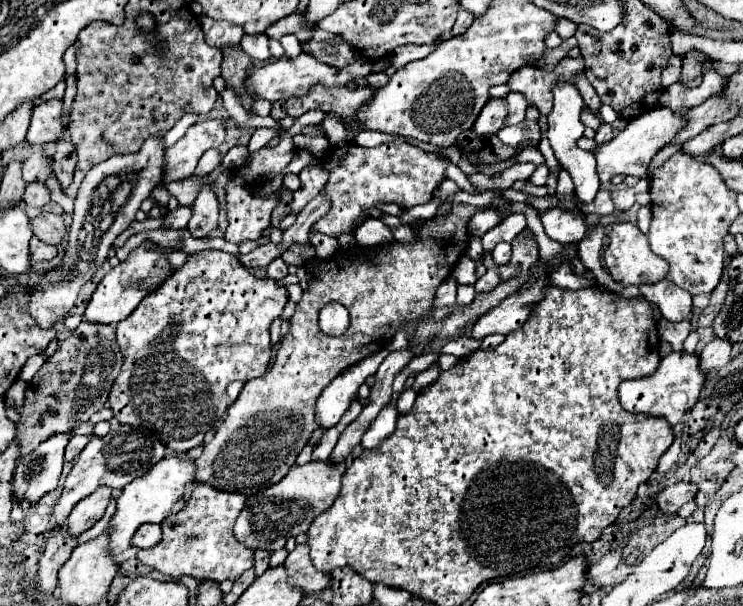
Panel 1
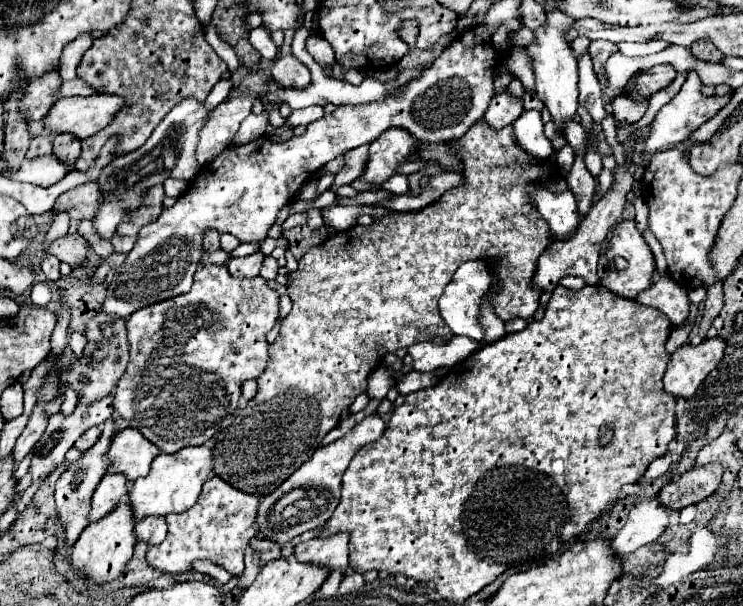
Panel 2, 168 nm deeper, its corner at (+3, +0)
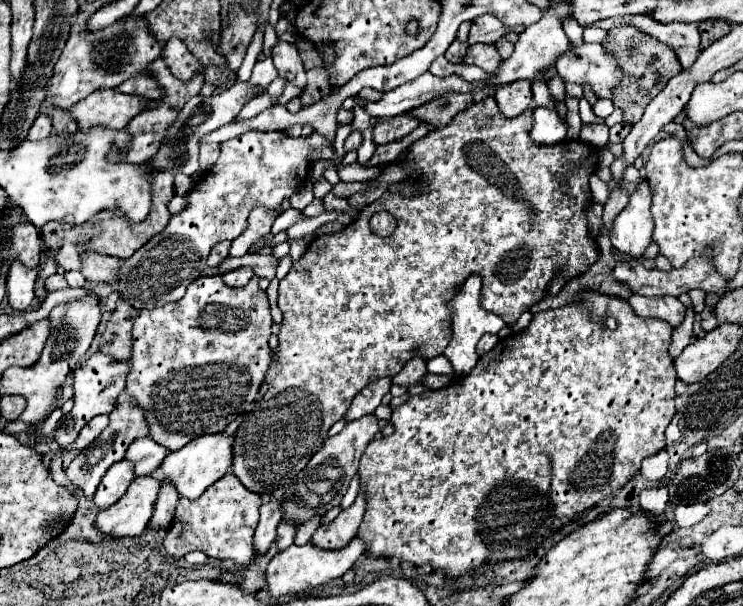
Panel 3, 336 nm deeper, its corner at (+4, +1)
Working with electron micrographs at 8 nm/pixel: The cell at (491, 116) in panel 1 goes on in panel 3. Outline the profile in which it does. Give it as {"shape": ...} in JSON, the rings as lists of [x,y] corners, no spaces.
{"shape":[[[513,81],[509,85],[501,85],[495,89],[495,101],[499,111],[507,117],[513,119],[521,115],[527,107],[533,105],[533,95],[531,95],[531,83],[527,81]]]}

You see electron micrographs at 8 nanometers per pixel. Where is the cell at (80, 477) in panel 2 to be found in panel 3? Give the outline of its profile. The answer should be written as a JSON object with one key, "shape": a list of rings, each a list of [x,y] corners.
{"shape":[[[121,393],[121,395],[119,395],[117,405],[115,405],[113,413],[109,415],[109,419],[111,419],[111,421],[109,421],[109,425],[105,427],[105,431],[103,431],[89,447],[85,447],[85,449],[71,461],[71,465],[67,467],[67,479],[69,479],[77,489],[81,489],[87,499],[93,499],[93,495],[95,495],[95,491],[97,491],[97,487],[99,487],[103,475],[107,473],[107,469],[109,469],[113,463],[117,463],[117,461],[121,461],[121,459],[125,457],[125,451],[127,451],[129,443],[131,443],[133,439],[137,439],[137,437],[147,435],[147,431],[149,431],[145,419],[143,419],[143,411],[133,407],[133,399],[131,399],[127,393]]]}

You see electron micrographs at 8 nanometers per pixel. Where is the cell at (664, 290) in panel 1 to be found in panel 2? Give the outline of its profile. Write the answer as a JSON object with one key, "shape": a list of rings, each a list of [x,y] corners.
{"shape":[[[662,276],[658,284],[640,292],[636,296],[636,302],[664,312],[674,326],[684,324],[688,318],[688,292],[670,276]]]}

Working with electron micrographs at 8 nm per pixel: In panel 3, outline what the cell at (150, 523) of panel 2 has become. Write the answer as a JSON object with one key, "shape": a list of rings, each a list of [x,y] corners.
{"shape":[[[169,481],[163,483],[163,487],[159,489],[159,495],[157,495],[153,517],[151,517],[149,525],[151,527],[159,527],[159,529],[169,527],[169,523],[173,519],[173,511],[175,511],[177,501],[179,501],[179,495],[177,495],[175,487]]]}

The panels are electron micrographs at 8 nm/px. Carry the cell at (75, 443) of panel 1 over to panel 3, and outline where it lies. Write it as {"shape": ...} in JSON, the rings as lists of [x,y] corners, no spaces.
{"shape":[[[101,415],[101,417],[91,419],[91,421],[81,429],[81,433],[79,433],[77,441],[75,441],[75,449],[77,449],[77,451],[85,449],[85,447],[107,427],[107,423],[109,423],[109,415]]]}

